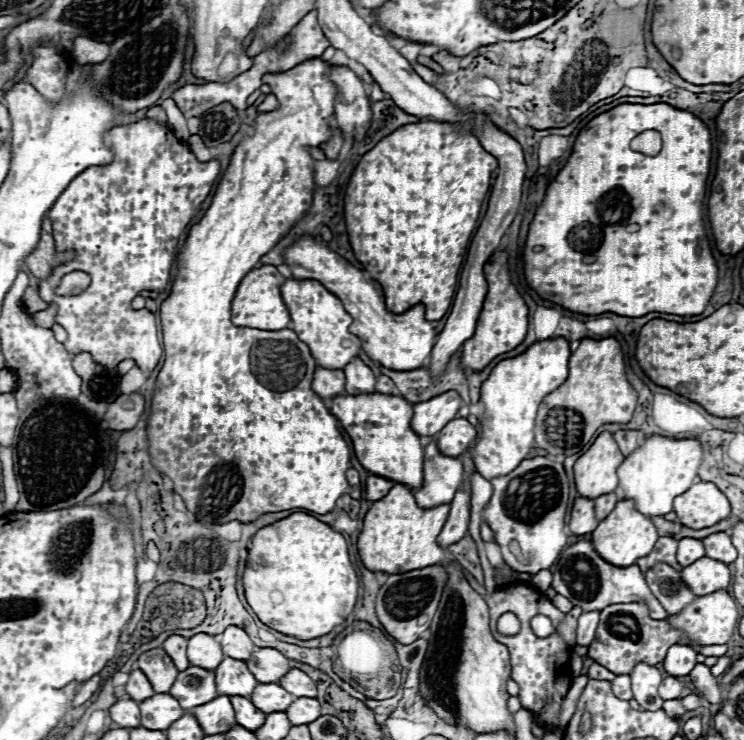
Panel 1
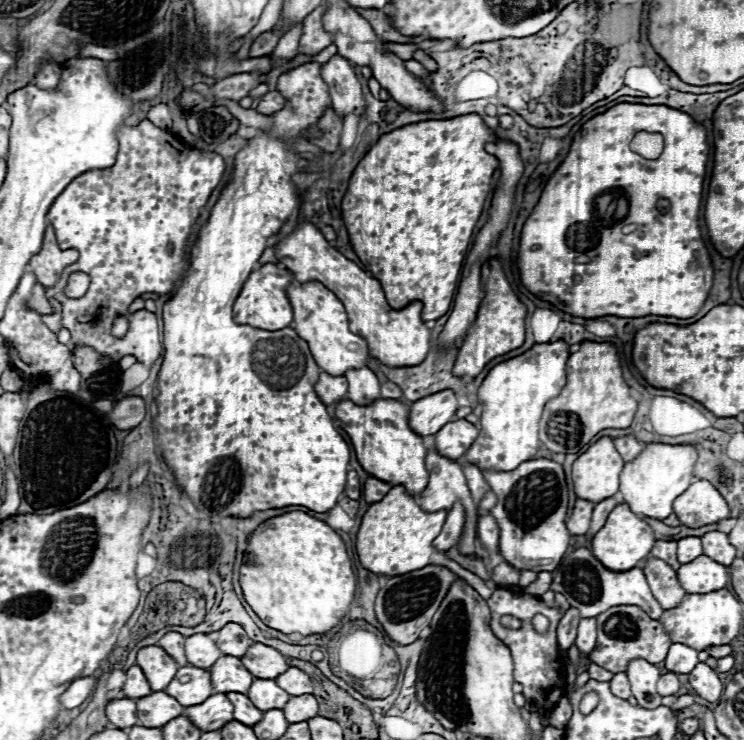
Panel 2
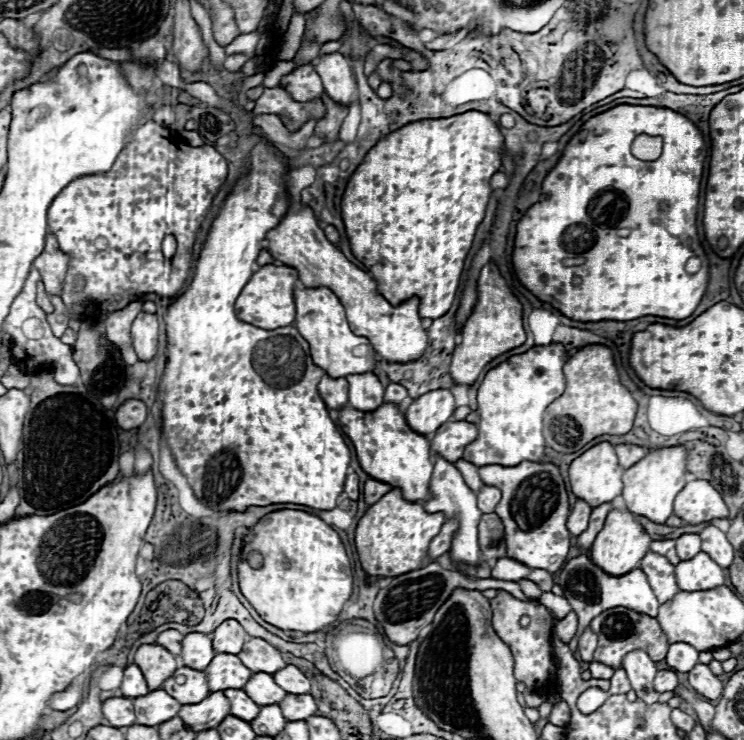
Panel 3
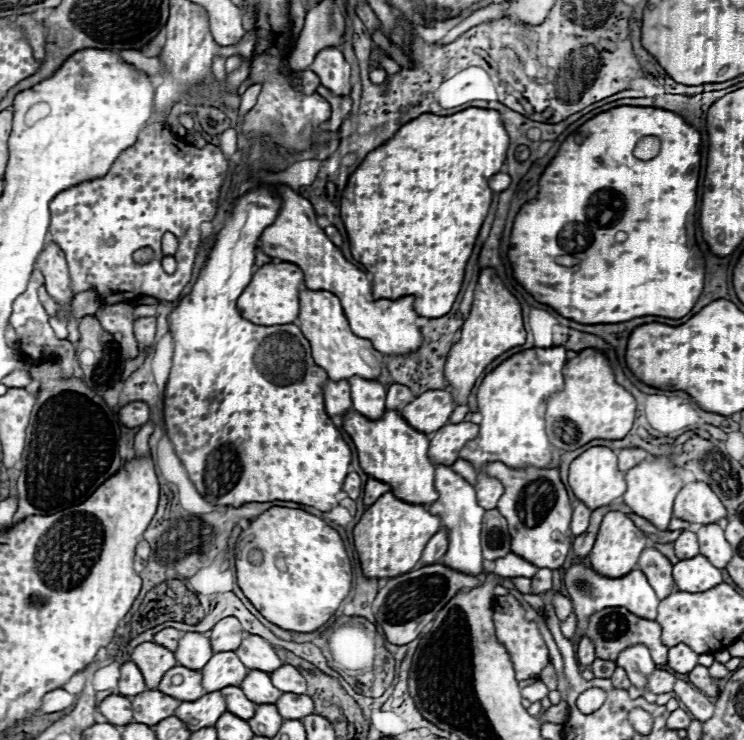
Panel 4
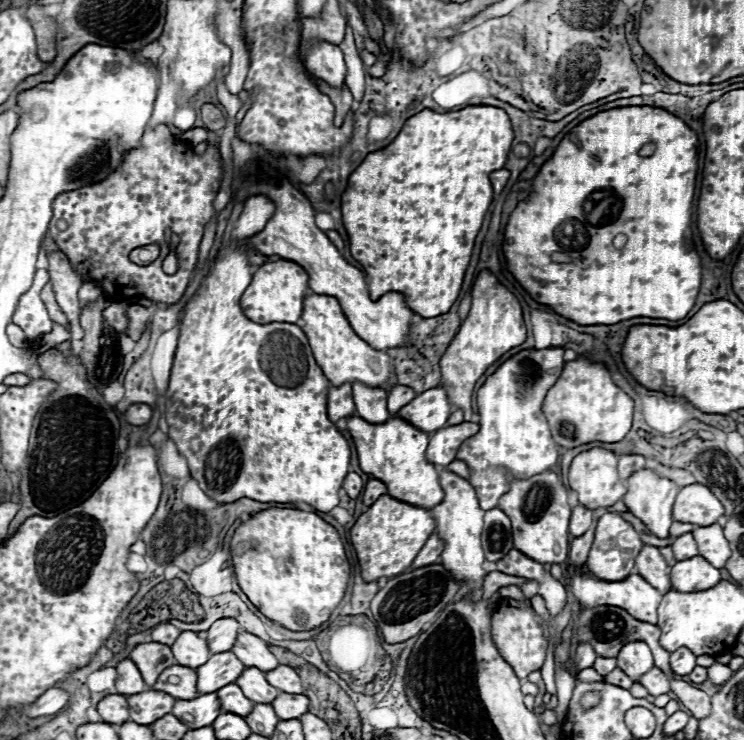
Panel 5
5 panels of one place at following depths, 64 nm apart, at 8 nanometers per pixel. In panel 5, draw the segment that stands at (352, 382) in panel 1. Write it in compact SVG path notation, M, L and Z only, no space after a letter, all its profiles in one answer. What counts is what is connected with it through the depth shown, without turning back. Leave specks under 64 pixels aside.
M354 382L352 390L354 390L356 412L360 418L364 418L366 422L372 422L372 424L380 424L380 422L388 420L390 414L386 410L386 390L370 388L360 382Z

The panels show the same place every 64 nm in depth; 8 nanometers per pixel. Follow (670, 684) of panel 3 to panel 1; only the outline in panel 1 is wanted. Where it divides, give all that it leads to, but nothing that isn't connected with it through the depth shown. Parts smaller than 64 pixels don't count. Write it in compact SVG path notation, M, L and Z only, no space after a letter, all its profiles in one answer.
M668 676L668 678L662 680L662 684L660 684L658 690L660 690L660 696L662 696L664 700L676 700L676 698L680 698L680 694L682 694L682 684L678 682L678 678Z

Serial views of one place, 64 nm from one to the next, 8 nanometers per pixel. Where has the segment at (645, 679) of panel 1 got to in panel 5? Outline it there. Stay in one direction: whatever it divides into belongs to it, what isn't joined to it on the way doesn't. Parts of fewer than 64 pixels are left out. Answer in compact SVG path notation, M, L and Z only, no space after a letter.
M644 642L626 644L616 656L616 660L618 660L618 668L624 670L634 682L640 682L640 676L654 668L650 648Z

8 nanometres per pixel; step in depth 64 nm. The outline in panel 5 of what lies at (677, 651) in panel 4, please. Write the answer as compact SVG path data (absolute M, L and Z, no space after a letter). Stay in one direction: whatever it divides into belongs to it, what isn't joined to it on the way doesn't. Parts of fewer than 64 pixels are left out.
M678 648L670 654L670 666L678 676L688 676L696 666L696 656L688 648Z

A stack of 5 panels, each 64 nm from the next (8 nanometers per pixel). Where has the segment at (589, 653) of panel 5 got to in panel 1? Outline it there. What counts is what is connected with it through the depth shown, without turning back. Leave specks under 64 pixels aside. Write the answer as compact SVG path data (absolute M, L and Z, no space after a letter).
M598 610L582 612L580 614L580 618L578 618L578 638L576 638L576 644L588 646L592 642L592 636L594 636L596 626L598 626L598 618L600 618L600 612Z

